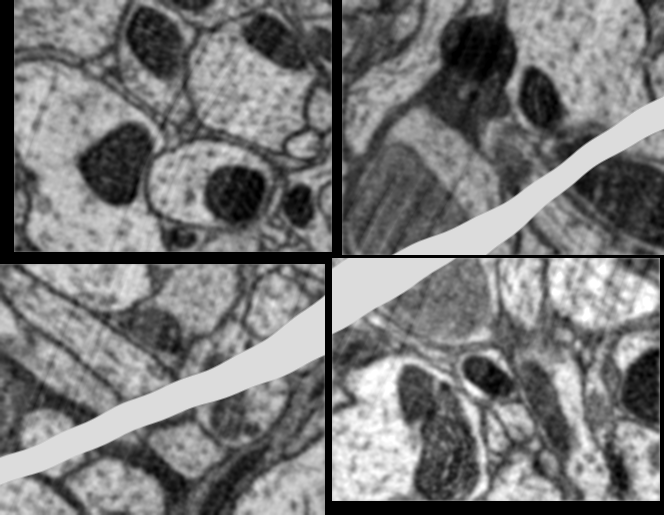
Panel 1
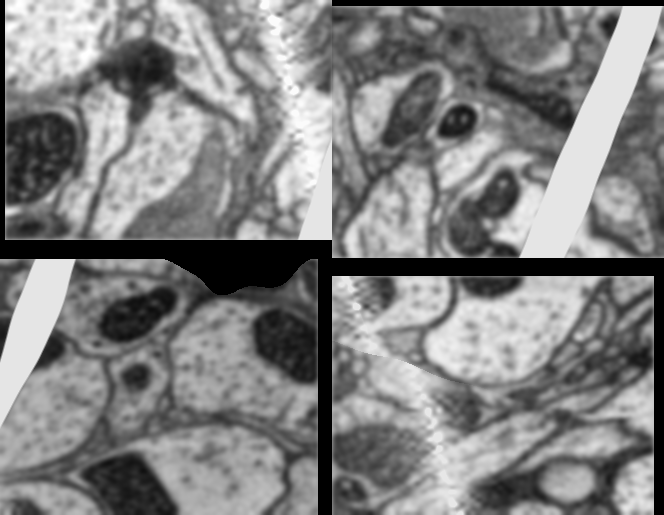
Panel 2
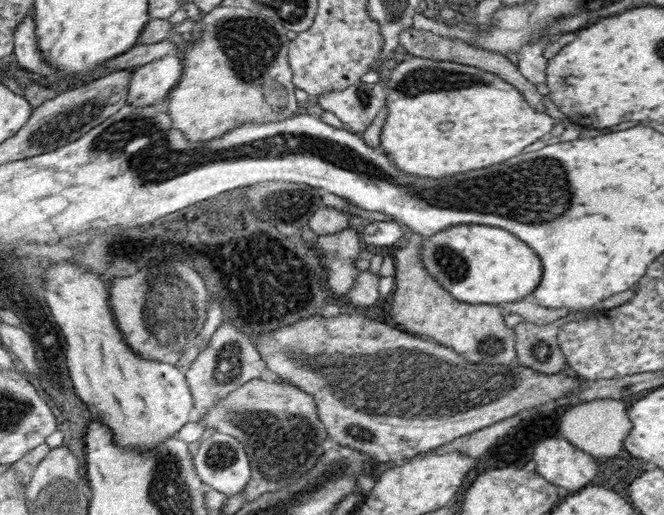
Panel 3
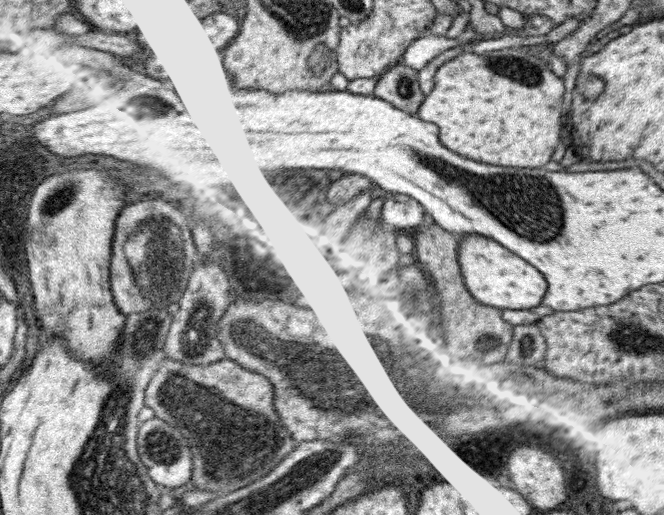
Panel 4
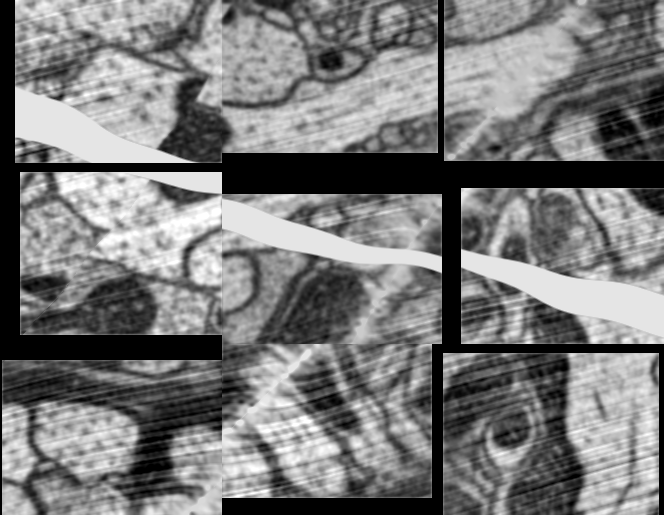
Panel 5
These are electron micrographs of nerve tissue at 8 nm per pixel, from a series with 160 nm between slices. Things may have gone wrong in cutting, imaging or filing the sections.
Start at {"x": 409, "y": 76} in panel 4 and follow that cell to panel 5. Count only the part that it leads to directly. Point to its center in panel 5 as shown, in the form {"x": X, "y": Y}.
{"x": 329, "y": 64}

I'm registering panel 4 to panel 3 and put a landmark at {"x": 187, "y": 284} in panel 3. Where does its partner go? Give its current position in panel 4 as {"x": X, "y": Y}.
{"x": 171, "y": 257}

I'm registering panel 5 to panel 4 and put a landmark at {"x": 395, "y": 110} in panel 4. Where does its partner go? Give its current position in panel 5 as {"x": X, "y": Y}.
{"x": 350, "y": 74}

